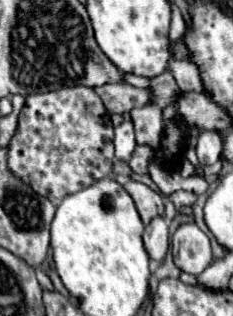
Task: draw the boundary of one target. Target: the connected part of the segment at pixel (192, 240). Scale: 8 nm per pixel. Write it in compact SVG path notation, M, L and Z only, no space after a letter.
M184 223L172 235L172 257L178 269L198 275L212 263L208 235L196 223Z

